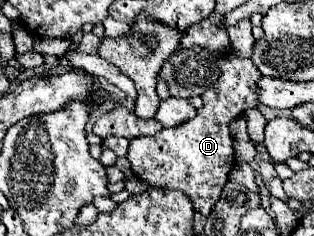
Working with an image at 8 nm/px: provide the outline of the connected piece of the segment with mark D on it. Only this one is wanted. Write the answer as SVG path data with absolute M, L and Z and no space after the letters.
M221 56L219 66L223 70L221 78L213 88L203 94L203 106L197 116L185 124L165 128L155 136L141 136L129 140L127 160L131 162L133 174L147 182L149 186L179 188L187 192L199 214L209 216L211 208L217 204L223 186L229 182L229 172L235 164L233 158L233 138L229 132L229 122L239 118L245 110L255 108L255 80L259 80L259 70L247 58Z

